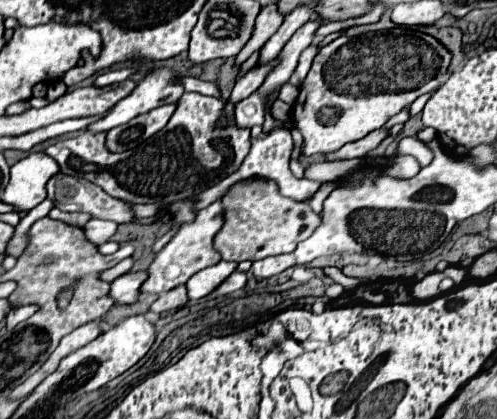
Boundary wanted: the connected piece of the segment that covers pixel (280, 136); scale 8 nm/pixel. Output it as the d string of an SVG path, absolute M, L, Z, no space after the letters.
M276 126L276 128L272 128L270 132L262 134L258 140L252 140L252 150L250 150L250 154L246 156L242 168L240 168L238 172L229 174L224 180L220 180L218 184L210 186L208 190L204 190L204 192L197 195L195 197L196 204L194 205L194 210L199 211L206 208L220 199L234 182L244 180L244 178L248 178L248 176L264 176L264 178L276 180L276 182L278 182L278 188L280 188L280 194L282 194L282 196L288 196L288 198L292 198L292 200L298 200L298 202L300 202L300 200L306 200L306 198L310 198L310 196L314 196L314 192L320 188L320 184L318 184L318 182L302 182L300 178L296 178L296 176L290 172L288 162L290 162L292 148L294 148L292 134L290 134L290 130L288 130L286 126Z

